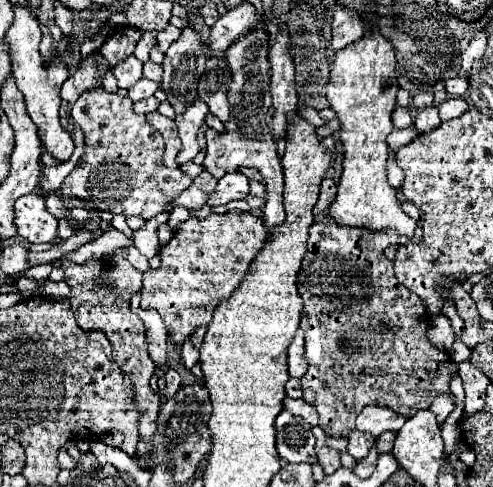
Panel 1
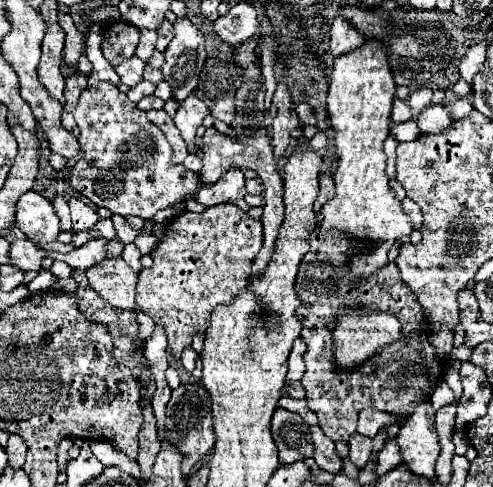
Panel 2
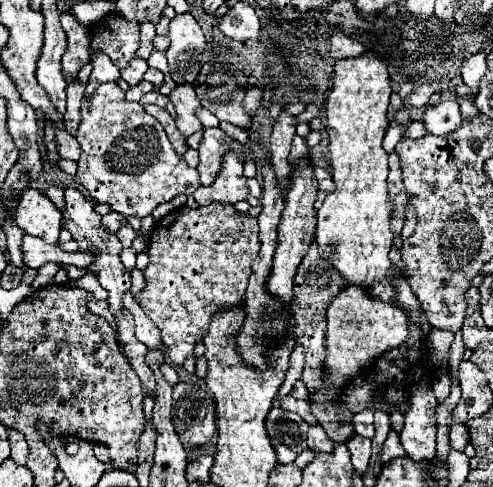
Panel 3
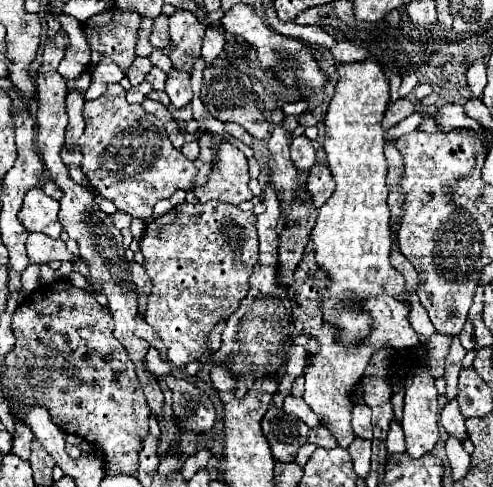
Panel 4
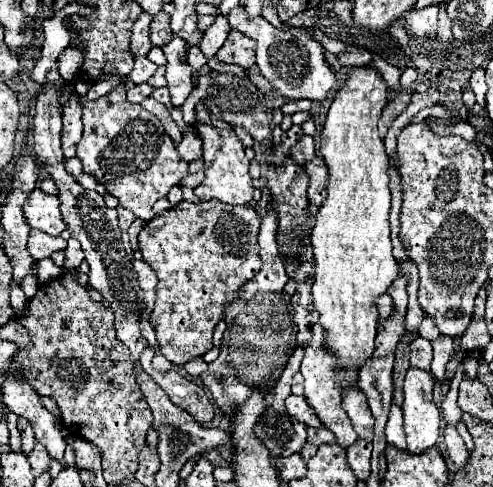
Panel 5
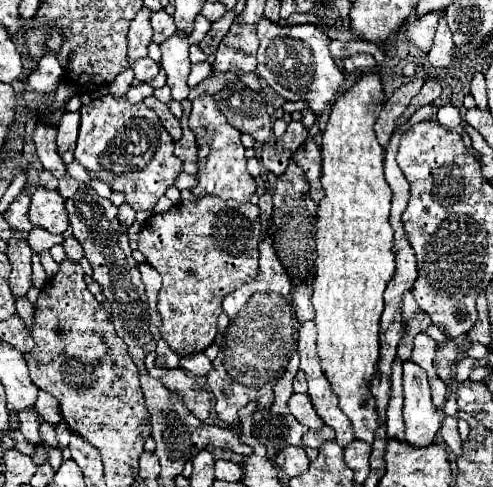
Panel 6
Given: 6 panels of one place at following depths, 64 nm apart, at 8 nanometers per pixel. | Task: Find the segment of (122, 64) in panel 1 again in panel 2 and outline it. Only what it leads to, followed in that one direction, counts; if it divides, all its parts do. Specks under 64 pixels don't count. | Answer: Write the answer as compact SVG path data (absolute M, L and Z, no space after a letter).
M132 56L130 60L124 60L120 66L116 66L116 74L120 76L122 84L126 84L128 88L136 86L142 80L142 70L144 70L146 62L142 62L138 56Z

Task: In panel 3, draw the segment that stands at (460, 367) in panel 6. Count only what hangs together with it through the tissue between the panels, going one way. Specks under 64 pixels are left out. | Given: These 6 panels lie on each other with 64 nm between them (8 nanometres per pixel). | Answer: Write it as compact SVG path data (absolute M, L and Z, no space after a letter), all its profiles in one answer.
M452 422L452 428L450 428L450 444L454 450L464 450L466 444L468 444L468 430L464 424L456 424Z

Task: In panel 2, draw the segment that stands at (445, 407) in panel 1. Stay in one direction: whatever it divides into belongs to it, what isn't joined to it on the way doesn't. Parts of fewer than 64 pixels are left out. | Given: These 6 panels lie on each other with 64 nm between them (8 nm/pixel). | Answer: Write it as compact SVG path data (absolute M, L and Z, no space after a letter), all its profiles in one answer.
M442 377L440 384L434 389L430 401L436 412L442 408L442 406L448 406L448 404L454 402L454 392L450 390L450 386L448 386L444 377Z

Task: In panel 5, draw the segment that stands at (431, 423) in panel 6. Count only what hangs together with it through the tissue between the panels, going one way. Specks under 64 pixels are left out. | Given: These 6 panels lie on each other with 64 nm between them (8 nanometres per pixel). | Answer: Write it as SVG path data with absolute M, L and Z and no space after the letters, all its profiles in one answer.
M410 368L404 380L404 430L408 452L422 454L440 438L440 410L432 398L434 380L426 370Z

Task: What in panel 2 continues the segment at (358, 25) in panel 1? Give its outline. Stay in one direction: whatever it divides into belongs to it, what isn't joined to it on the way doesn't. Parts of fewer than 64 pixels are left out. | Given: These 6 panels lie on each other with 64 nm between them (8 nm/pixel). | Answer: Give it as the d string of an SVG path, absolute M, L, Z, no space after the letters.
M336 16L330 28L330 52L334 56L340 56L354 48L360 48L362 44L364 44L364 36L360 36L360 32L356 32L356 28L352 28L352 24L344 20L344 16Z

